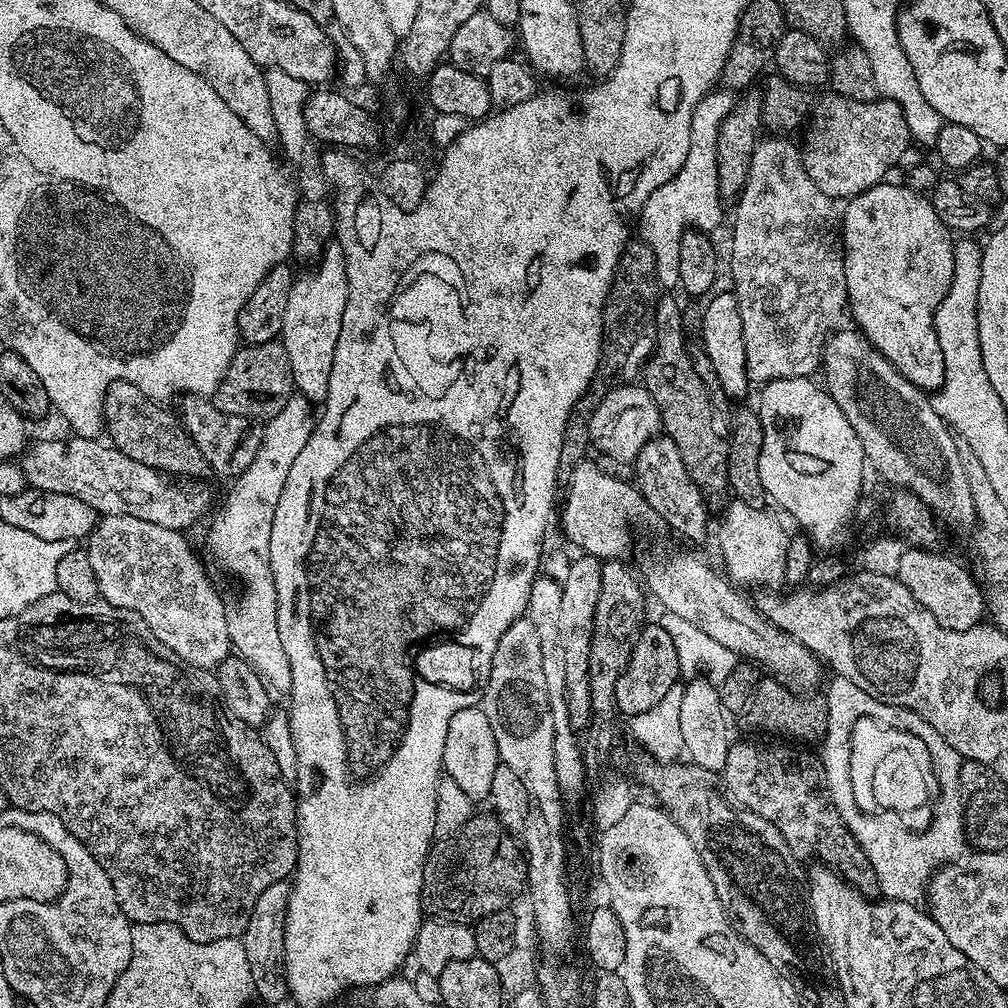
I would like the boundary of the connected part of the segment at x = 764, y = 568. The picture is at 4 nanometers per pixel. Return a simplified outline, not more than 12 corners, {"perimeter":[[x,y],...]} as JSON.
{"perimeter":[[733,499],[720,524],[723,571],[740,586],[783,577],[781,517]]}

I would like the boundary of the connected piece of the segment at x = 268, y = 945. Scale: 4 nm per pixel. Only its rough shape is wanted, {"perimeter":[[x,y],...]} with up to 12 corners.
{"perimeter":[[288,880],[266,886],[243,934],[256,996],[289,999]]}

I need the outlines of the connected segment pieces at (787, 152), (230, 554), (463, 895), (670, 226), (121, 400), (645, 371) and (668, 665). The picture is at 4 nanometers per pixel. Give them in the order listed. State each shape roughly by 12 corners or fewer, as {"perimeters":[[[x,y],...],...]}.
{"perimeters":[[[788,138],[732,220],[753,385],[813,375],[846,316],[842,220]],[[294,394],[263,425],[208,532],[244,589],[228,608],[240,659],[292,691],[278,634],[270,526],[313,401]],[[473,814],[424,864],[423,915],[475,922],[525,891],[528,861]],[[736,102],[694,106],[682,170],[646,198],[638,236],[661,289],[680,283],[678,246],[724,216],[718,134]],[[138,386],[104,396],[111,447],[173,477],[206,465],[177,413]],[[672,294],[656,303],[642,387],[709,501],[729,491],[730,424],[688,348]],[[645,623],[620,673],[616,711],[631,718],[681,679],[674,638]]]}

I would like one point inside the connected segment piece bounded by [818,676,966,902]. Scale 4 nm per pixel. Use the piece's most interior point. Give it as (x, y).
(905, 860)

